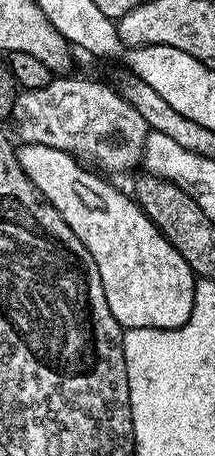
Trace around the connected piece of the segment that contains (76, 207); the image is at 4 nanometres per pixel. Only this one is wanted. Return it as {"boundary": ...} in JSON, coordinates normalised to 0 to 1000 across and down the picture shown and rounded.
{"boundary":[[[126,314],[74,322],[79,349],[107,368],[116,384],[144,395],[144,404],[163,404],[163,412],[209,432],[256,456],[256,465],[274,465],[274,474],[293,474],[293,482],[312,482],[312,500],[330,500],[330,509],[349,509],[349,518],[367,518],[367,526],[386,526],[386,544],[405,544],[405,553],[423,553],[442,579],[460,588],[460,605],[479,614],[479,640],[498,649],[498,675],[516,675],[516,693],[535,693],[535,702],[581,724],[609,719],[833,719],[851,711],[870,711],[870,702],[888,693],[888,675],[898,673],[898,651],[907,649],[907,632],[898,629],[907,603],[888,586],[870,579],[870,570],[851,570],[851,561],[833,561],[814,553],[814,544],[781,526],[749,515],[740,500],[721,489],[656,461],[656,452],[595,423],[581,425],[563,417],[540,417],[507,399],[484,399],[470,390],[447,390],[414,373],[391,373],[381,357],[363,353],[344,340],[312,331],[284,331],[274,325],[237,325],[205,316]]]}

